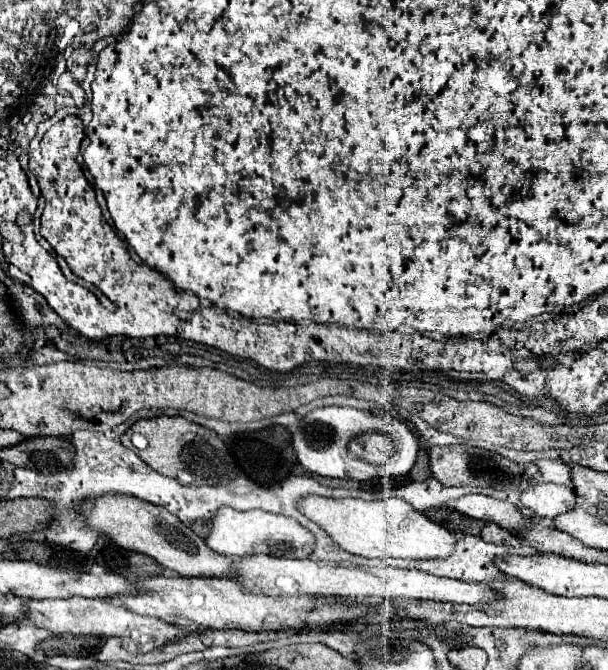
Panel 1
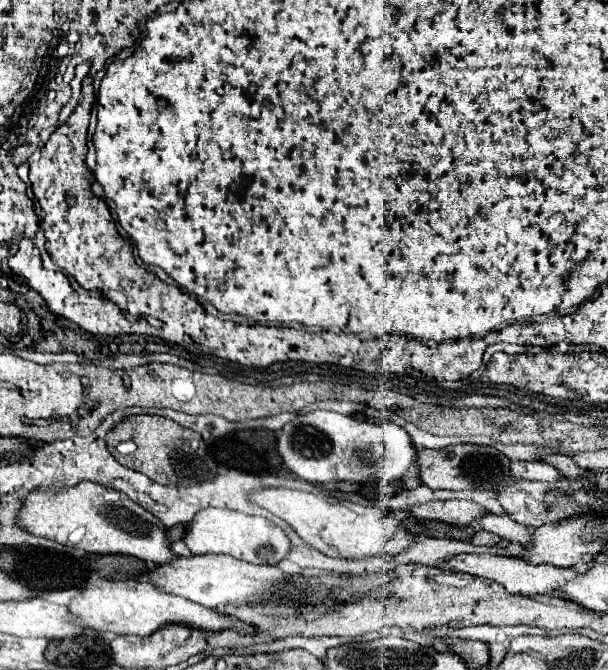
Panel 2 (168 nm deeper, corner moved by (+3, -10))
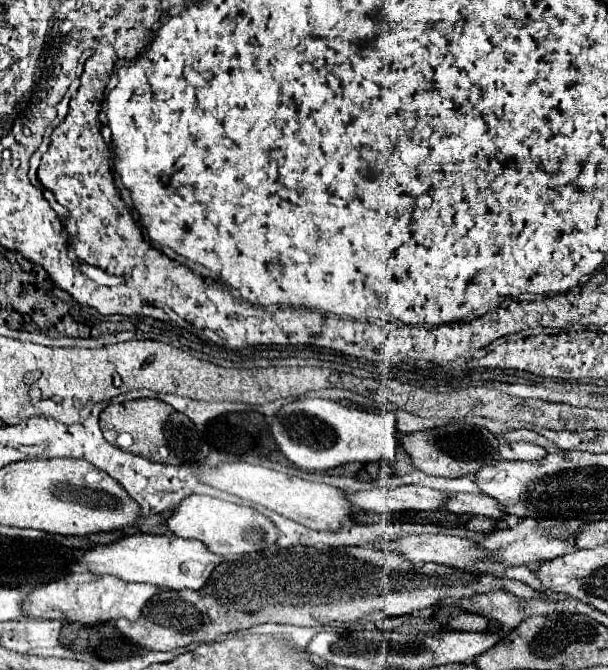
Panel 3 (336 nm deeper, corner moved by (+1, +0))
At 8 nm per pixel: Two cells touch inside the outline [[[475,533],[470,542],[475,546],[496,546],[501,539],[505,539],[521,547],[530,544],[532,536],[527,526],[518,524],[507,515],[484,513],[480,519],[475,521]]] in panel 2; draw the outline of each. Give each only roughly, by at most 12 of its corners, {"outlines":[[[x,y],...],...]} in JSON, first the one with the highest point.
{"outlines":[[[484,513],[475,528],[521,547],[530,544],[527,526],[507,515]],[[476,528],[470,542],[475,546],[496,546],[497,534]]]}

